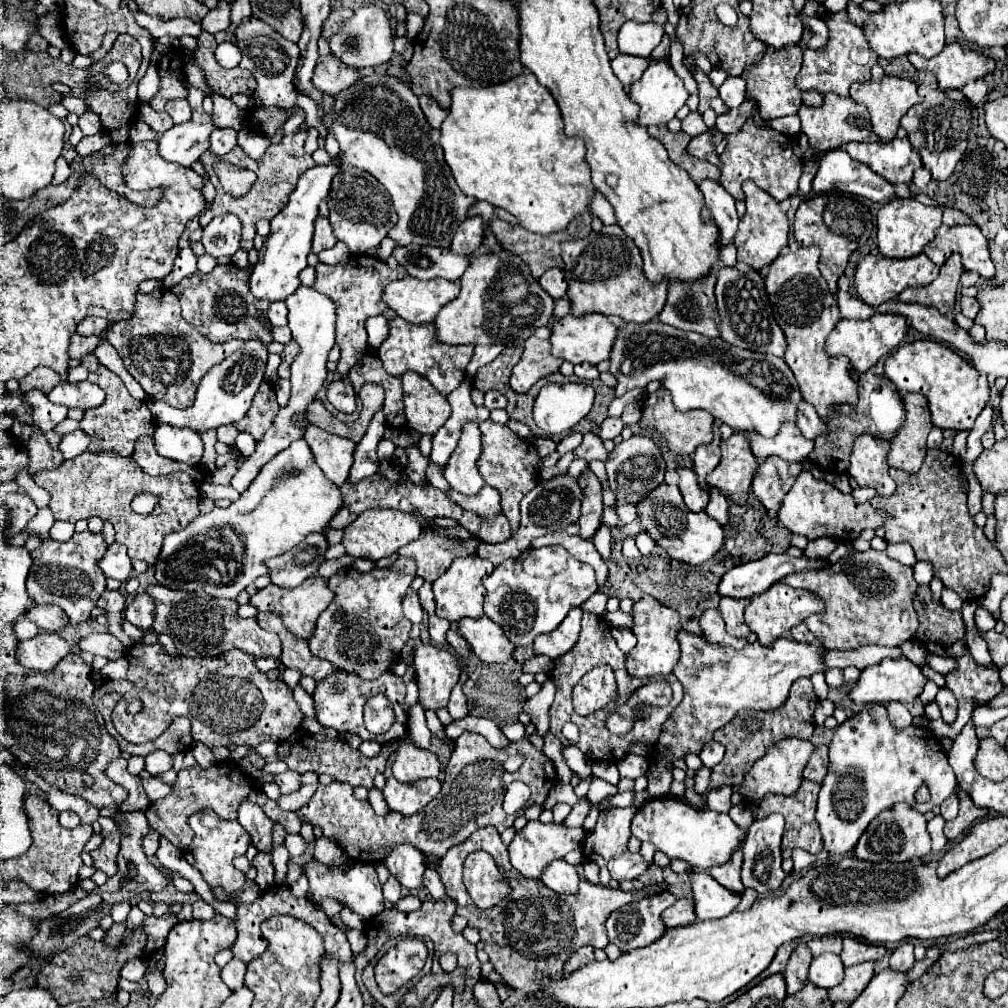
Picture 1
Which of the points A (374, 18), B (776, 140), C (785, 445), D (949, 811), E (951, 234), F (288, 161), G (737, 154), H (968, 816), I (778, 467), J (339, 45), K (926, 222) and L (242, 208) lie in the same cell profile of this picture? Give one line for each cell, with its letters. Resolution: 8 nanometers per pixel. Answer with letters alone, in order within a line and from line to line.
A J
B G
C
D
E
F L
H
I
K

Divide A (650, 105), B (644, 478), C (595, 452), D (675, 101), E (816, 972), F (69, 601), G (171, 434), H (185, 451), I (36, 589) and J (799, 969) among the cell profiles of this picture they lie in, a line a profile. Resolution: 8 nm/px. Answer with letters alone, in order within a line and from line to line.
A D
B
C
E
F I
G H
J

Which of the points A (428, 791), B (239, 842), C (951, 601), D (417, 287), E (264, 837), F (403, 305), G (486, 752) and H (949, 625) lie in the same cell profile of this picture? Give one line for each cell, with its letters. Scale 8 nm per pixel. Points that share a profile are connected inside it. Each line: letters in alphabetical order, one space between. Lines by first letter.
A
B
C
D F
E
G
H

